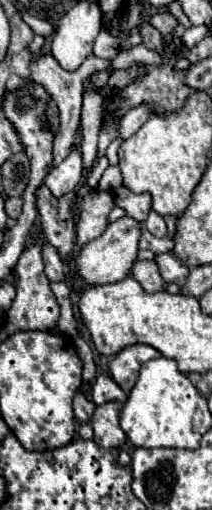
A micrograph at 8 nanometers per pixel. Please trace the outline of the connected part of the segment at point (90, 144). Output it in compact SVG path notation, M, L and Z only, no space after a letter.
M97 92L83 94L83 110L81 110L81 150L83 150L83 164L87 168L93 166L97 154L97 132L101 128L101 104L103 96Z

